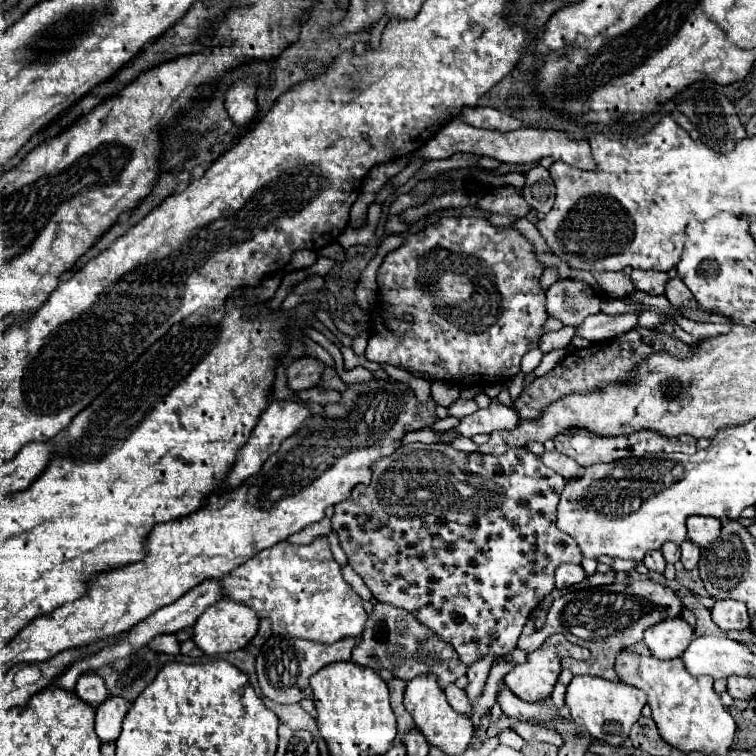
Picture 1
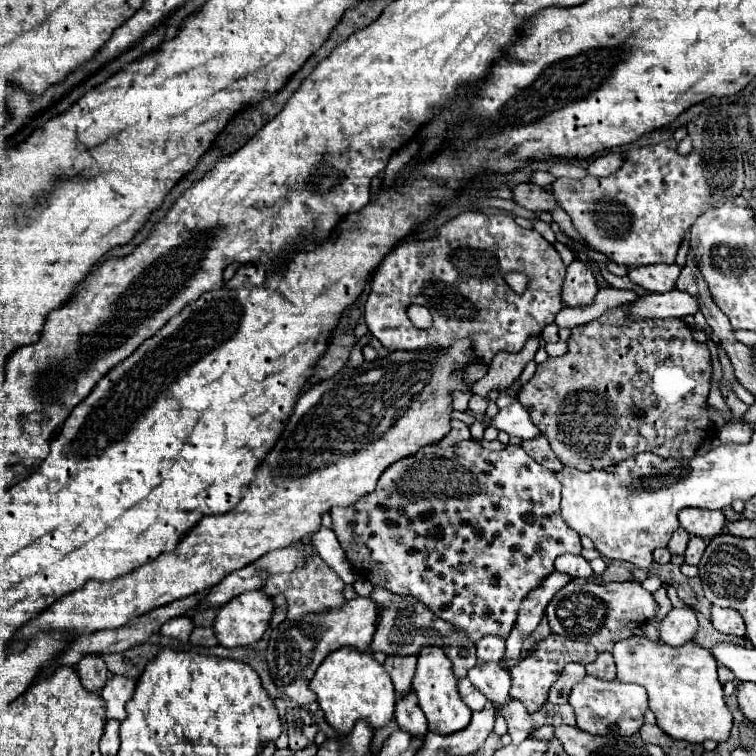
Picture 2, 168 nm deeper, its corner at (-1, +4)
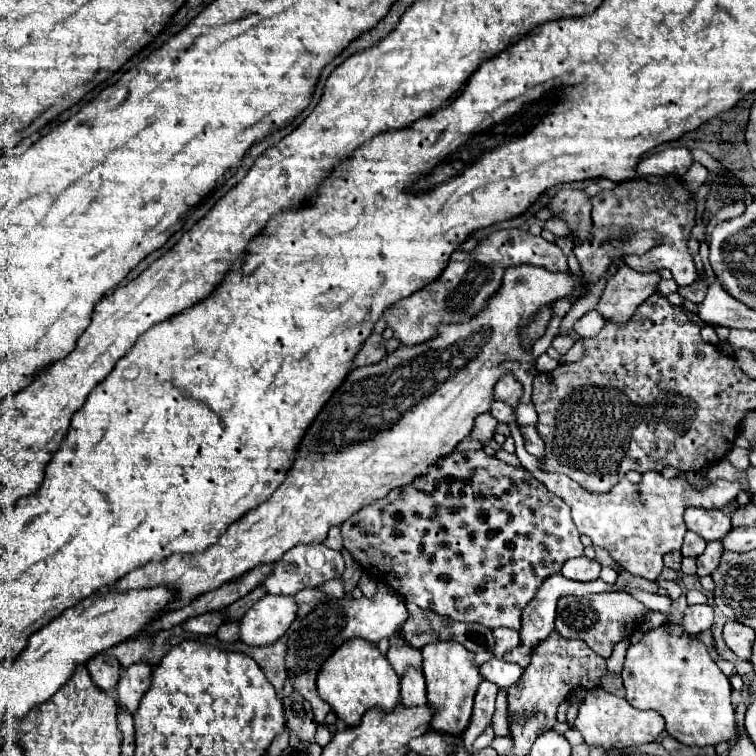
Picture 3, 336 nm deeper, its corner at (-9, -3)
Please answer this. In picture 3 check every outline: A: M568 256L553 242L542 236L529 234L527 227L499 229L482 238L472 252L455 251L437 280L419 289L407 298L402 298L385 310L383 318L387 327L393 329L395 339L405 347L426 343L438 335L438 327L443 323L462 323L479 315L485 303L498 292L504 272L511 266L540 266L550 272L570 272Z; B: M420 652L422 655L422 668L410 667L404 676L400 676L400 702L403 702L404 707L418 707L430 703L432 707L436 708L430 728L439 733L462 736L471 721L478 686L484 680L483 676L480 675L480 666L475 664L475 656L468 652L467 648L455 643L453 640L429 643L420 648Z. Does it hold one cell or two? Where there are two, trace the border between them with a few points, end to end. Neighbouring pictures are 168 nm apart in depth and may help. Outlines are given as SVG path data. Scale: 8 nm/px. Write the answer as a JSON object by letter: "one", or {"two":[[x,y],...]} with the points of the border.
{"A":"one","B":{"two":[[421,669],[425,680],[425,695],[428,702]]}}

